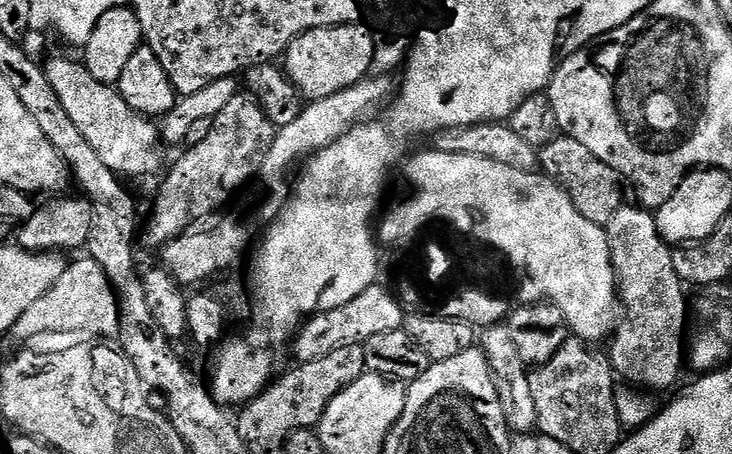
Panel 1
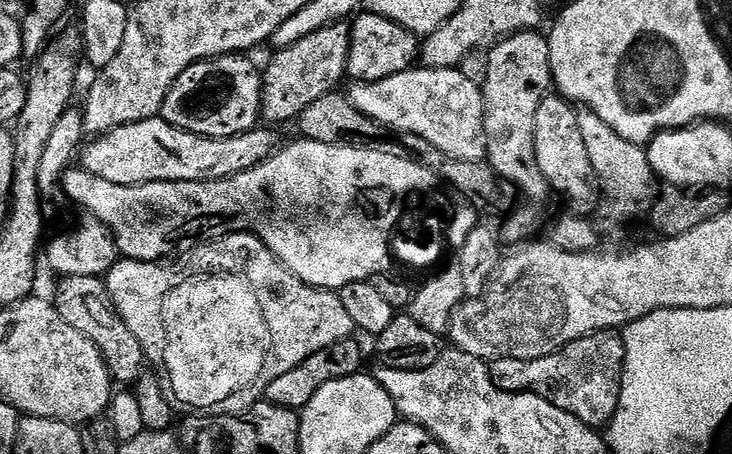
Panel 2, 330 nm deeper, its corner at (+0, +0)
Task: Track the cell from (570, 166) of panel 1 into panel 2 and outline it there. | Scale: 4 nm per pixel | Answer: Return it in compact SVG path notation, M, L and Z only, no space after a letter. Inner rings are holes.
M550 94L538 106L538 118L534 122L534 146L538 166L546 174L548 187L568 203L569 213L587 217L588 211L595 209L602 188L598 183L598 174L590 162L590 153L586 151L586 141L578 130L577 109L559 94Z

